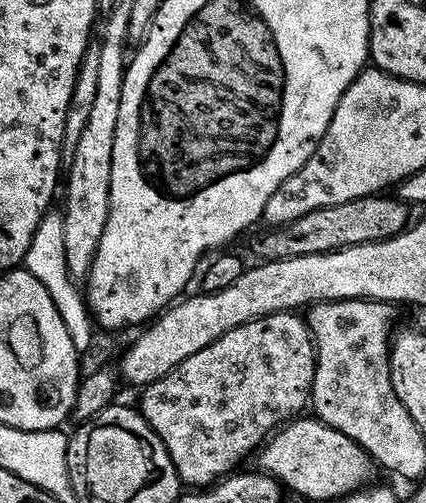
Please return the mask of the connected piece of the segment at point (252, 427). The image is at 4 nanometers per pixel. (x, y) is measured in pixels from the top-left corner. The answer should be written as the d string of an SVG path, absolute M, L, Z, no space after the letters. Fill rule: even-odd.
M296 311L276 312L270 316L255 318L251 322L243 322L243 326L235 326L235 330L227 330L227 334L223 334L223 338L215 338L215 342L211 342L211 346L203 346L203 350L191 354L191 358L183 358L183 362L179 362L179 366L175 366L175 370L171 370L163 378L144 385L140 389L141 404L139 403L139 411L141 417L148 422L151 430L163 442L182 485L212 486L216 484L218 480L230 475L240 465L237 464L240 460L247 459L252 452L254 455L278 428L286 422L300 417L304 413L301 412L304 408L306 411L307 405L310 403L309 391L313 385L317 351L313 349L313 335L309 333L308 323L302 317L300 320L297 316L300 315Z

